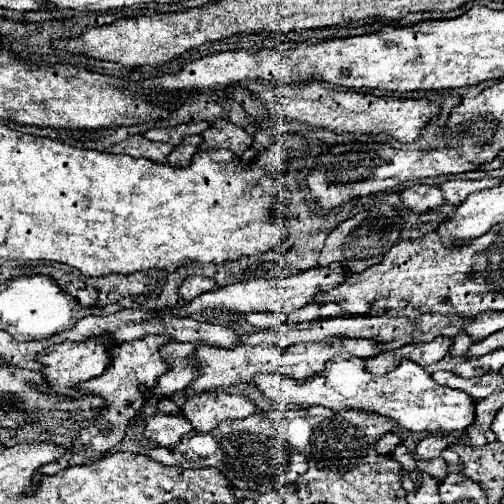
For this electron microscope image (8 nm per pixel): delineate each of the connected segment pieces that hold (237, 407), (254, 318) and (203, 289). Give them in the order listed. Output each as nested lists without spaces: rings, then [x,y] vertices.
[[[201,393],[189,397],[183,405],[183,415],[199,433],[209,433],[225,419],[243,419],[255,411],[255,405],[247,397],[227,393]]]
[[[269,311],[267,313],[255,313],[255,315],[247,315],[247,321],[257,327],[257,329],[273,329],[273,327],[279,327],[281,323],[287,321],[287,315],[271,315]]]
[[[187,277],[181,285],[179,285],[179,297],[185,299],[185,301],[191,301],[195,297],[199,297],[201,293],[207,293],[207,291],[213,291],[217,289],[217,283],[209,277]]]

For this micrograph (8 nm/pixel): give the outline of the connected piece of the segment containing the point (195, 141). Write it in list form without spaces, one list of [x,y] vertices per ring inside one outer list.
[[[189,135],[189,137],[183,137],[181,145],[177,145],[171,155],[169,155],[169,163],[175,165],[175,167],[189,167],[191,165],[191,159],[195,155],[195,151],[199,149],[200,143],[203,141],[201,135]]]

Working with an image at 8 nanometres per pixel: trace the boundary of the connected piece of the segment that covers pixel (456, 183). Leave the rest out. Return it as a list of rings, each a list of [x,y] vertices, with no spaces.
[[[485,177],[485,179],[451,179],[451,181],[441,185],[441,191],[445,193],[445,199],[451,205],[459,205],[473,191],[479,191],[479,189],[485,189],[485,187],[495,187],[499,183],[501,183],[501,177],[497,177],[497,179],[493,179],[493,177]]]

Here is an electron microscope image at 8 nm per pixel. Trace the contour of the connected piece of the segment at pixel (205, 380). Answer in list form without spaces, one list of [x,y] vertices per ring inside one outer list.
[[[331,339],[323,343],[299,343],[295,347],[289,347],[287,351],[277,351],[277,347],[271,345],[257,345],[257,347],[235,347],[235,349],[219,349],[219,347],[199,347],[195,353],[195,363],[199,363],[199,379],[189,385],[187,391],[201,393],[207,389],[217,387],[229,387],[237,383],[249,383],[253,375],[257,373],[283,373],[293,379],[305,381],[317,373],[323,371],[327,361],[330,361],[339,353],[348,352],[357,357],[367,359],[375,357],[381,343],[371,343],[367,339]]]

